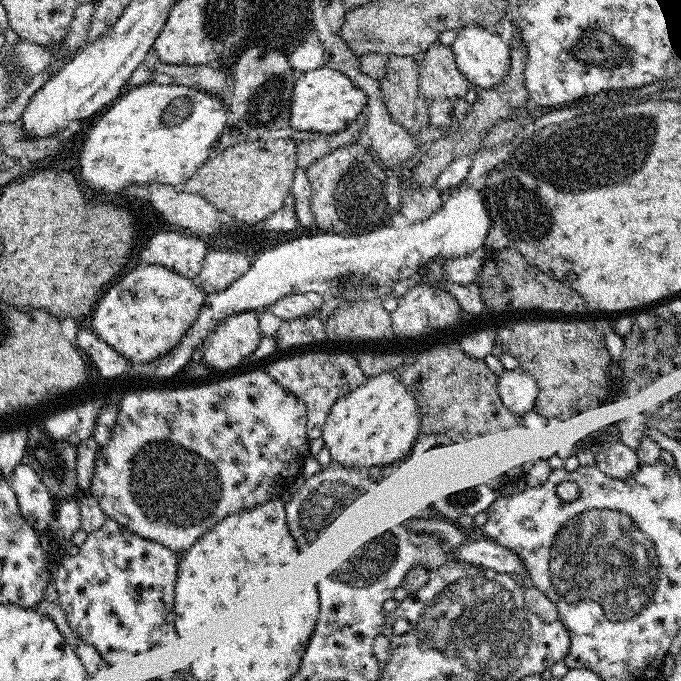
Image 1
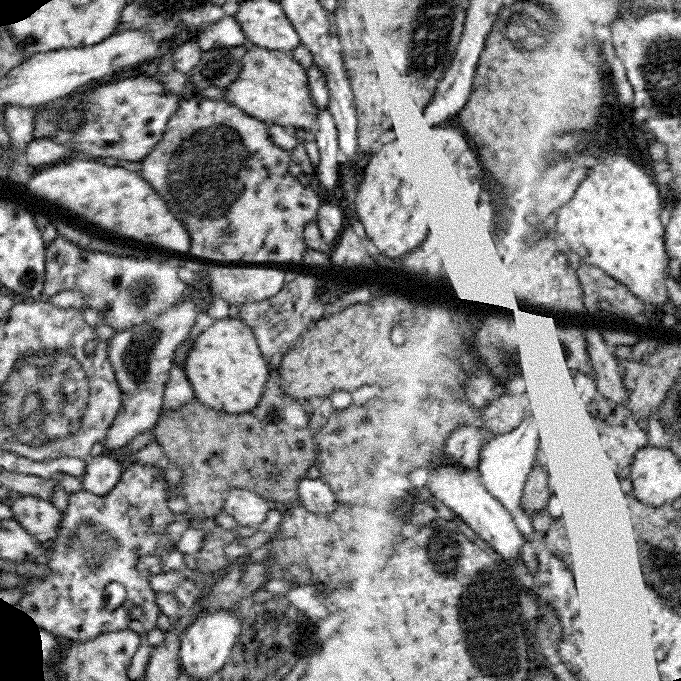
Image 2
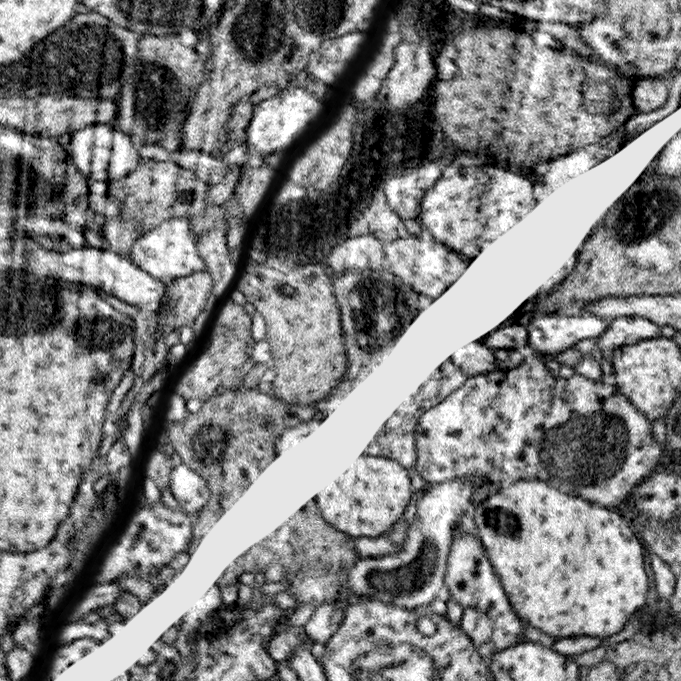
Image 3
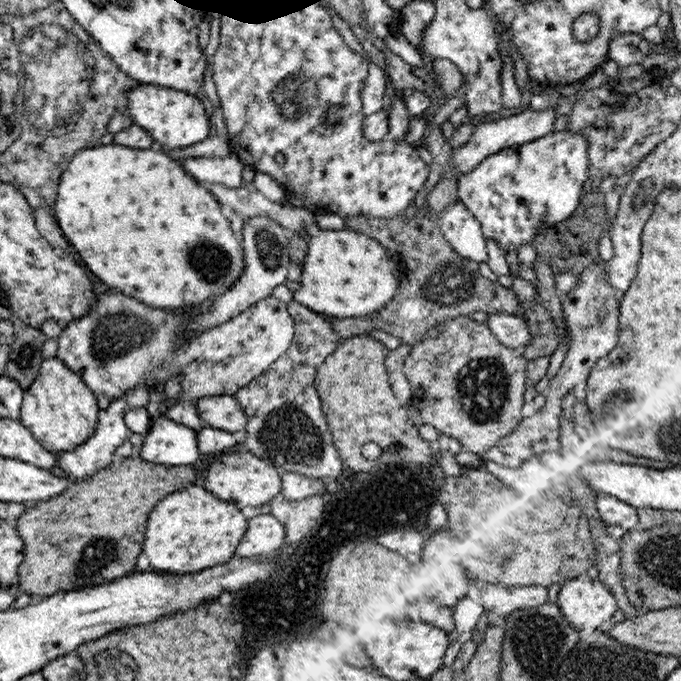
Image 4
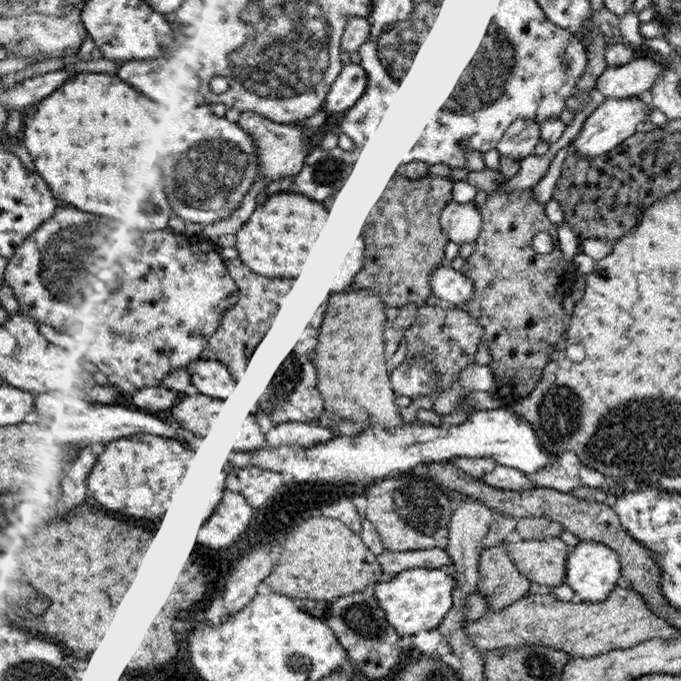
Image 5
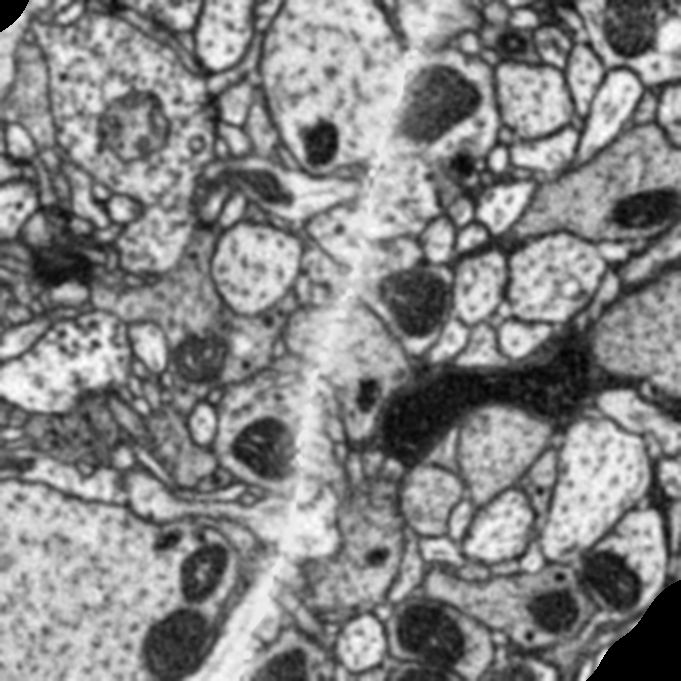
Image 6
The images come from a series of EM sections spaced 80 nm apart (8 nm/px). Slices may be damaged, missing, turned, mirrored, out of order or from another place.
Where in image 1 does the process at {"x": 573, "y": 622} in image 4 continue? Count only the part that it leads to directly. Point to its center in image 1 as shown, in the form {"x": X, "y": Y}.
{"x": 479, "y": 53}

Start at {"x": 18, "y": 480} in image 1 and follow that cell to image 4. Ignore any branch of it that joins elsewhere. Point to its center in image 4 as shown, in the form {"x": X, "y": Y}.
{"x": 5, "y": 396}

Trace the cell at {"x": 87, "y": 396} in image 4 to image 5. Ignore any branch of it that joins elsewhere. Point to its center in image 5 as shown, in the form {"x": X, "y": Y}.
{"x": 15, "y": 352}

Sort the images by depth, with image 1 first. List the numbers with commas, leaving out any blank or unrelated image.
1, 5, 2, 3, 6, 4

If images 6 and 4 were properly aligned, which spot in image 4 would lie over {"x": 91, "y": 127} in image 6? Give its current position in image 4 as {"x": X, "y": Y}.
{"x": 322, "y": 60}

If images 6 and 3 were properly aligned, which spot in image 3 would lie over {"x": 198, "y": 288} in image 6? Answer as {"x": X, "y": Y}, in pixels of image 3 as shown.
{"x": 301, "y": 520}

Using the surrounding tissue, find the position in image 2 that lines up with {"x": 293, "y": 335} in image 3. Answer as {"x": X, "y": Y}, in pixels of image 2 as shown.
{"x": 352, "y": 359}

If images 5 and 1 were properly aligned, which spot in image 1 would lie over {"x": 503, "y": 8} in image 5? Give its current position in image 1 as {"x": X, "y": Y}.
{"x": 660, "y": 602}

